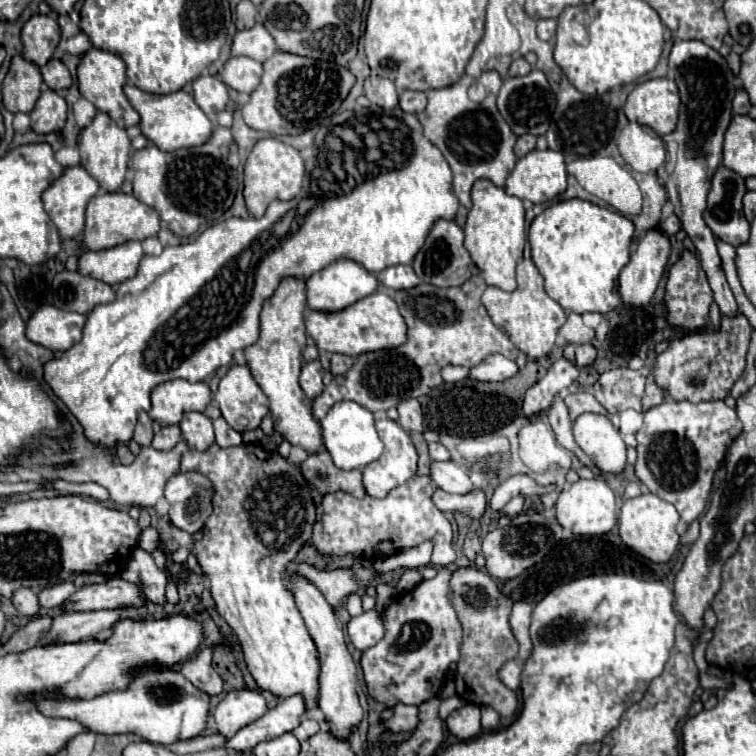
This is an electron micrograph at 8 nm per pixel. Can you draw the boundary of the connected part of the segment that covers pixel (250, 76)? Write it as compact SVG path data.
M238 56L238 58L230 58L222 72L220 72L222 80L226 86L238 90L238 92L254 92L260 84L260 76L262 76L262 64L246 58L246 56Z

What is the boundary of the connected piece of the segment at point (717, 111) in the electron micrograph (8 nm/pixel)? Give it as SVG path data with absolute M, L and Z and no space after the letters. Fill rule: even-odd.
M676 40L668 58L668 66L676 76L676 86L680 90L682 106L680 106L680 120L676 130L662 138L666 146L670 142L678 144L672 176L666 176L666 192L670 196L670 202L674 204L674 210L682 222L682 228L686 230L686 234L696 246L700 266L708 276L710 288L714 292L714 300L720 306L720 312L726 316L736 316L738 306L726 282L726 274L722 270L722 260L716 250L716 236L712 234L712 230L706 226L702 218L702 212L706 208L706 194L710 190L710 178L722 160L722 142L724 142L724 132L732 118L732 98L736 92L736 76L732 76L732 72L728 70L726 60L700 40Z

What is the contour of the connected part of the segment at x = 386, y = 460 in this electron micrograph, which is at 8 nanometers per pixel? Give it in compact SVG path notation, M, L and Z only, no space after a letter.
M384 418L384 420L376 420L376 430L378 430L378 436L380 440L384 442L384 454L368 464L362 474L364 474L364 488L366 488L366 494L368 496L374 496L374 498L384 498L392 488L404 484L406 480L410 480L414 474L416 474L416 462L418 462L418 454L416 454L416 448L410 440L410 434L394 420L390 418Z

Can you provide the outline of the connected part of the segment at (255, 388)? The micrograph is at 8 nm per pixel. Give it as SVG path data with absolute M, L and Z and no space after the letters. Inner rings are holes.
M232 366L220 380L214 398L224 420L240 434L260 428L262 418L270 412L270 400L250 374L248 366Z

